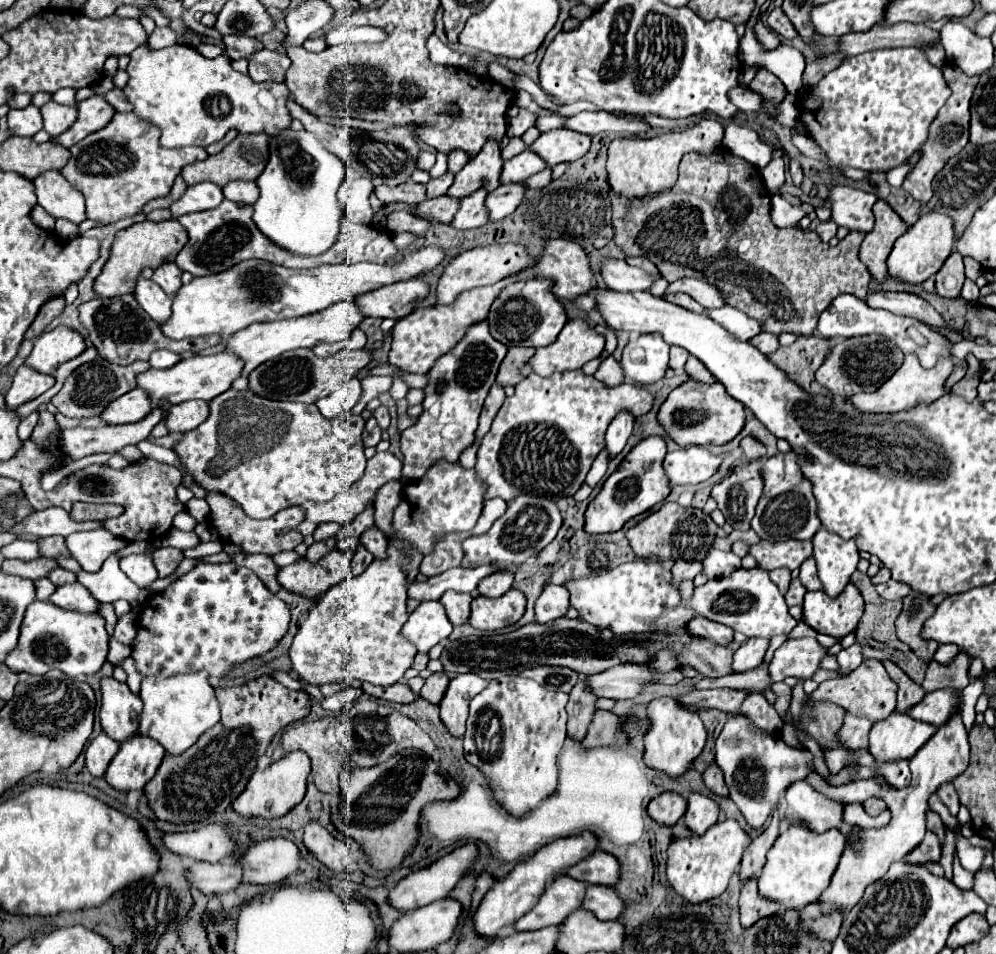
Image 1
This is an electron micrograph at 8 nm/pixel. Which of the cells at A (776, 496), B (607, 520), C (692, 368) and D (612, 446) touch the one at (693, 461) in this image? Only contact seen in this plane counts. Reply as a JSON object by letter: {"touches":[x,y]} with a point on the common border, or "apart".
{"A":"apart","B":{"touches":[664,471]},"C":"apart","D":"apart"}

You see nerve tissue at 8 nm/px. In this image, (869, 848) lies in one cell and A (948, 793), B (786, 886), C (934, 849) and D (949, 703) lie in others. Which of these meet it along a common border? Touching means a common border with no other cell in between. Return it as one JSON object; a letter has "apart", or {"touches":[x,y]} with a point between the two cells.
{"A":{"touches":[942,784]},"B":{"touches":[837,864]},"C":{"touches":[915,847]},"D":{"touches":[948,720]}}

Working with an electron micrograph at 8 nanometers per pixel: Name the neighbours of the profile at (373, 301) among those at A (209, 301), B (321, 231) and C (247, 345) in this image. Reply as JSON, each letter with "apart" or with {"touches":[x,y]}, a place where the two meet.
{"A":{"touches":[386,285]},"B":"apart","C":{"touches":[360,308]}}

